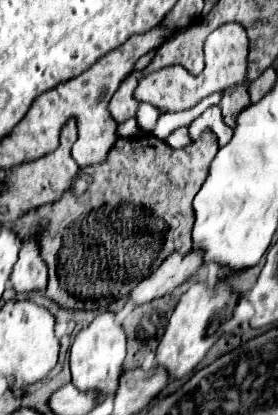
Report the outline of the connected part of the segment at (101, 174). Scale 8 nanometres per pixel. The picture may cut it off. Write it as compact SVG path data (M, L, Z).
M210 130L182 150L172 150L152 134L146 134L138 140L120 138L102 164L90 166L92 184L88 190L108 190L108 200L122 200L124 196L126 200L138 200L142 208L150 208L152 204L174 208L174 200L194 200L198 188L208 176L208 166L216 152L216 134Z

